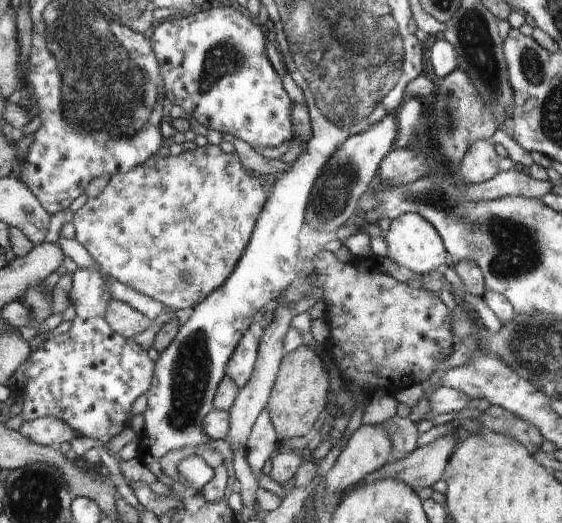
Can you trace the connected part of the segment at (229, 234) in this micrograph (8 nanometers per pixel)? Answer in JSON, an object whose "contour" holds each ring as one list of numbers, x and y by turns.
{"contour":[[206,144,194,150,184,151,176,156,171,154,168,157,152,156,145,164,138,165,137,168,131,169,129,172,117,173,116,176,112,176,102,193,99,193,96,197,89,198,80,209,74,212,73,225,75,227,76,241,100,265,100,270,106,272,114,280,128,285,134,291,138,291,142,295,148,295,152,299,157,299,164,307,180,311,180,309,196,307,210,293,216,292,218,288,221,288,226,283,226,279,232,275,234,267,240,261,240,257,242,257,250,241,258,215,264,209,264,203,266,203,266,195,264,195,262,183,254,175,248,175,242,169,242,165,238,161,238,155,236,153,225,153,220,146,214,147]]}

